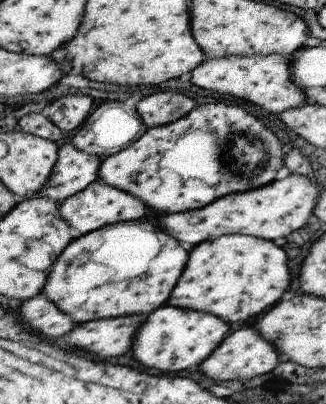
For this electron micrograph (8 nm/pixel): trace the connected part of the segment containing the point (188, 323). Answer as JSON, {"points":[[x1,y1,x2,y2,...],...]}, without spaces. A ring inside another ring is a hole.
{"points":[[166,303,146,316,131,345,133,359,146,369,162,373,180,373,184,369,199,366,210,357,230,334,234,326,225,320,196,310,183,310]]}

